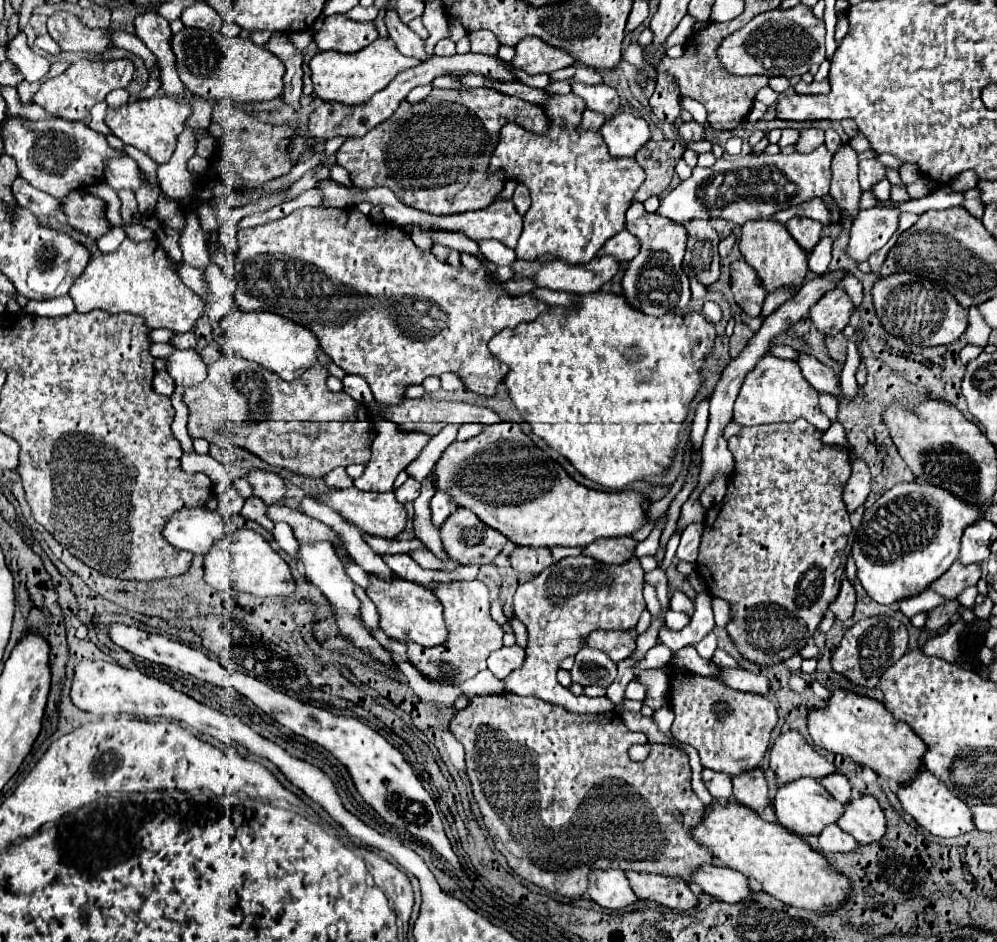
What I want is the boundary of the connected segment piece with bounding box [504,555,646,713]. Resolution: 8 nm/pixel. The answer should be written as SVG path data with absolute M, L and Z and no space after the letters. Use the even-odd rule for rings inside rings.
M578 555L578 557L566 557L556 561L554 565L550 565L548 569L544 569L544 573L540 573L538 577L534 577L528 583L522 583L514 595L514 615L518 617L526 629L528 629L528 649L526 649L526 661L522 665L522 669L516 669L514 673L510 673L504 679L506 691L516 693L516 695L534 695L542 701L548 703L556 703L568 711L576 711L576 713L598 713L598 711L610 711L614 709L614 705L610 703L608 697L576 697L572 695L568 689L564 689L558 681L556 681L556 671L558 665L562 663L562 659L566 657L574 657L578 653L578 649L586 647L586 637L588 633L596 631L596 629L620 629L620 631L630 631L636 627L642 611L646 611L646 601L642 595L644 589L644 571L640 567L640 561L636 557L632 557L630 561L622 563L622 565L606 565L606 563L598 563L592 557L586 555Z

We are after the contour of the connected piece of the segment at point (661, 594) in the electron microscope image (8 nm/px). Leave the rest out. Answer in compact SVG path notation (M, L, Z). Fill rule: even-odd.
M656 567L654 571L648 571L648 573L646 573L646 583L650 583L650 585L656 589L658 599L660 599L664 611L668 611L670 593L668 593L668 585L666 585L666 573L664 573L660 567Z

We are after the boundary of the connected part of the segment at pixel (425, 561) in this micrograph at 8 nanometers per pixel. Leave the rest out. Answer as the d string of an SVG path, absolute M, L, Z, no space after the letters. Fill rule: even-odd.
M424 547L416 549L416 551L410 551L408 553L420 567L424 569L434 569L434 571L454 571L458 567L458 563L454 559L450 561L440 561L438 557L434 557L430 551L426 551Z

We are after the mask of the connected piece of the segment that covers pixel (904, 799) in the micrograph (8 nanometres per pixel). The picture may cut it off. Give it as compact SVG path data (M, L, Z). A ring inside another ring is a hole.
M922 769L910 785L902 785L898 789L898 799L902 803L902 809L906 813L910 813L916 819L916 823L920 827L924 827L926 831L930 831L932 835L958 837L958 835L970 833L974 829L974 819L972 819L970 807L962 799L952 795L952 791L926 769Z

